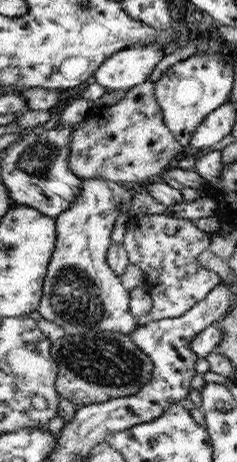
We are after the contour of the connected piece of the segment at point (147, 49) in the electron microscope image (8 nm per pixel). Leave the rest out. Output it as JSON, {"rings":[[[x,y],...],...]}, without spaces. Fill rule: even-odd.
{"rings":[[[139,43],[112,54],[96,72],[96,83],[107,91],[129,91],[147,81],[163,58],[159,43]]]}

